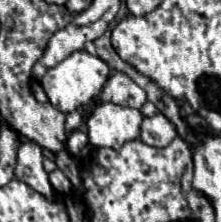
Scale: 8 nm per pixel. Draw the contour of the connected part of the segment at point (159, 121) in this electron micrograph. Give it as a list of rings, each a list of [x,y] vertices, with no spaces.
[[[157,113],[153,117],[145,117],[141,123],[141,141],[153,147],[167,147],[175,139],[175,127],[165,119],[165,115]]]

